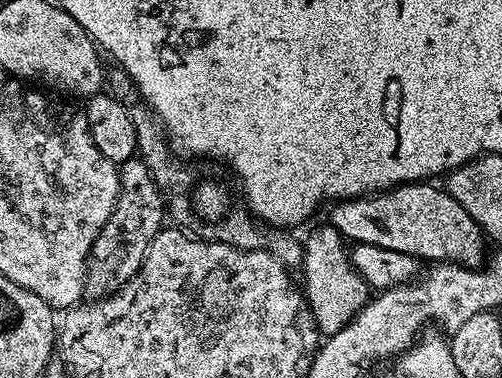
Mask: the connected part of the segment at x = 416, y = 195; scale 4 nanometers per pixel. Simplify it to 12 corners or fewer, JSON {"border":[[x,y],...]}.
{"border":[[431,181],[346,198],[349,243],[485,265],[486,235]]}

